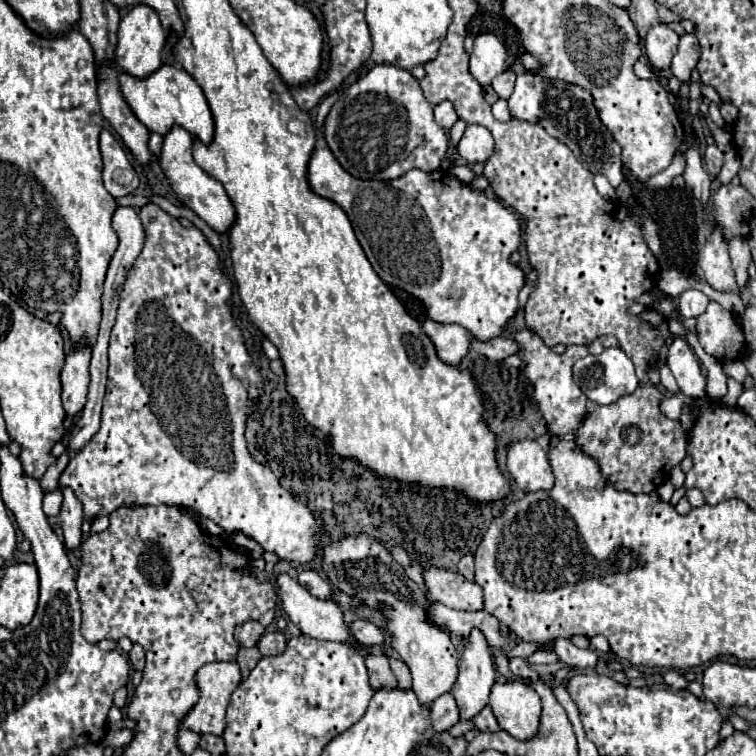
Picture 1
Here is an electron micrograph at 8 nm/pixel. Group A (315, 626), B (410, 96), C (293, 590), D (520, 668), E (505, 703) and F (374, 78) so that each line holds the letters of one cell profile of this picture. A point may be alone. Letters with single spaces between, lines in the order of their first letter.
A C
B F
D
E

